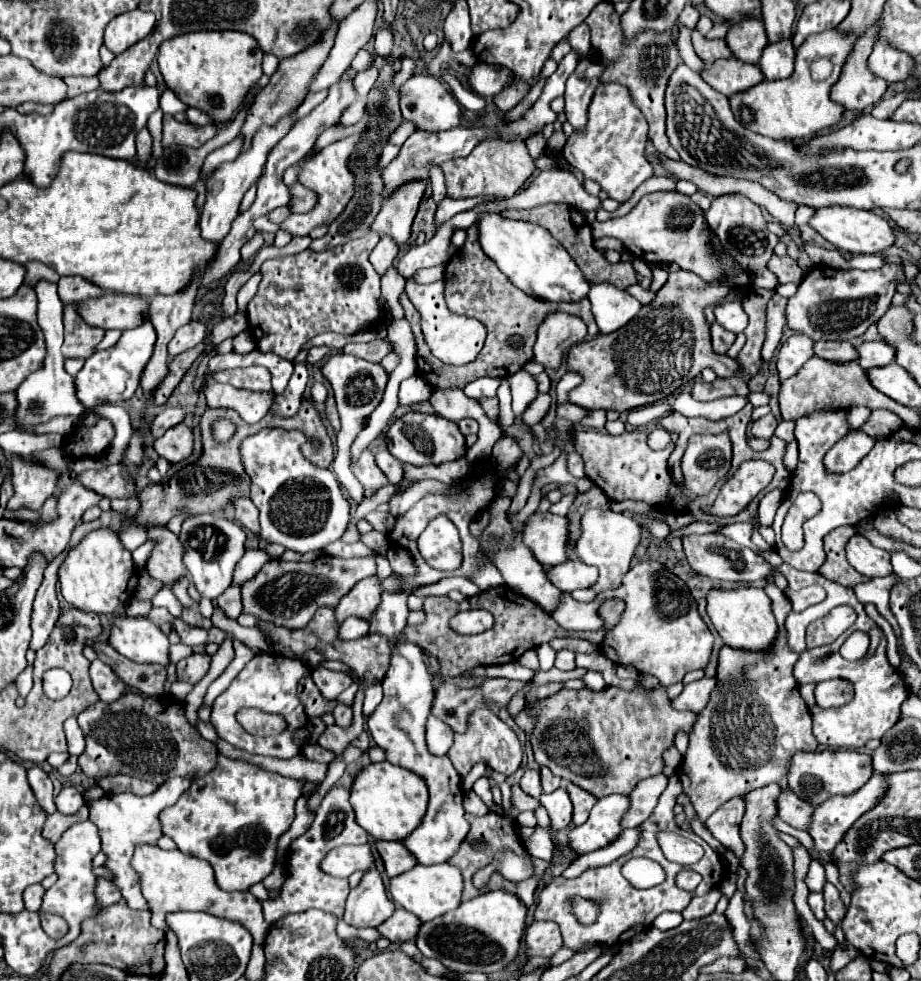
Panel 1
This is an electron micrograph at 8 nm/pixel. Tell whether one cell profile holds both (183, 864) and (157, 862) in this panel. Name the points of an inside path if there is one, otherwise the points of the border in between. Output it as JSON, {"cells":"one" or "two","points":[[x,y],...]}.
{"cells":"one","points":[[170,863]]}

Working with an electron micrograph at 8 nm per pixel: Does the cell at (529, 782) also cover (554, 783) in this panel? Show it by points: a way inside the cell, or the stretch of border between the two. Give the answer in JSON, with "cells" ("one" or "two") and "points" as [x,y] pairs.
{"cells":"two","points":[[540,770],[543,794]]}

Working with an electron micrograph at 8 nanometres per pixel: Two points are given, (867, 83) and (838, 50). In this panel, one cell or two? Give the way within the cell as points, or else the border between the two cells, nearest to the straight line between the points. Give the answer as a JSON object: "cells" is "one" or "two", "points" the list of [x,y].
{"cells":"two","points":[[833,86],[839,81],[842,69],[845,68],[849,56],[856,51],[856,45],[860,43],[862,35]]}

